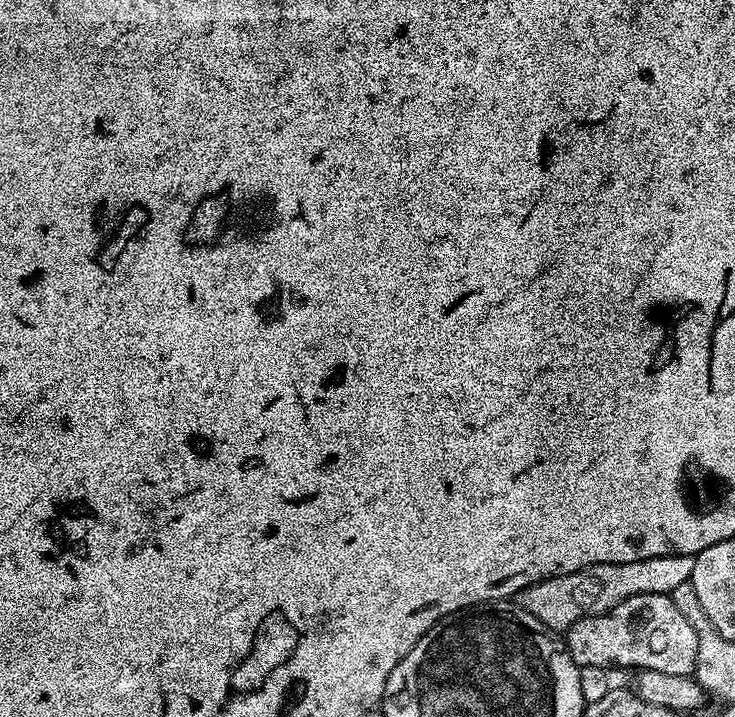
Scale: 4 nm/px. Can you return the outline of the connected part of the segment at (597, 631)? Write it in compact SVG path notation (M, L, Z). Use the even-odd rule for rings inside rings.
M634 594L626 602L618 602L610 612L587 616L566 633L566 647L576 667L632 668L631 670L658 670L662 674L692 676L699 662L702 636L674 606L671 595Z

